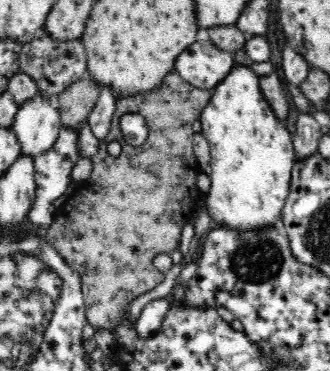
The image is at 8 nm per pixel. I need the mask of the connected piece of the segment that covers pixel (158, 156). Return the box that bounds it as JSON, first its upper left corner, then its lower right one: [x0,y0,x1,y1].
[42,71,213,333]

